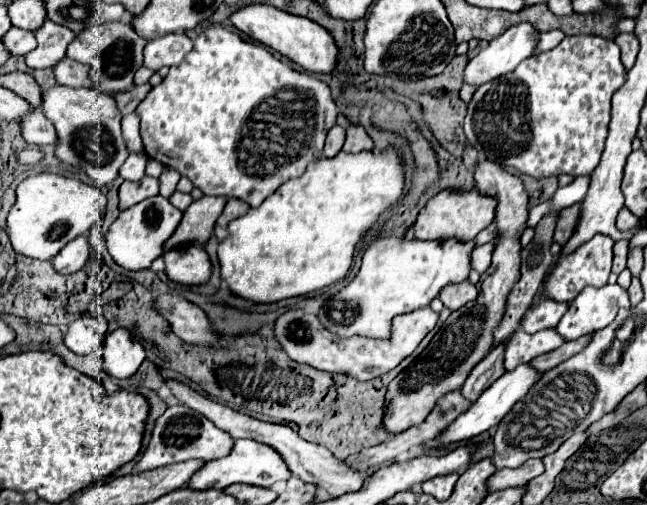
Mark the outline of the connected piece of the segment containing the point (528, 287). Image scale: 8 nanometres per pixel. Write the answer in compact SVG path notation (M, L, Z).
M548 213L548 215L544 215L544 217L540 219L540 223L536 225L536 229L534 229L536 235L534 235L532 243L526 245L526 247L522 247L522 253L520 253L520 255L522 255L520 279L516 281L516 285L512 287L512 291L510 291L510 295L508 295L506 311L504 311L504 317L502 317L500 325L492 331L492 335L494 335L494 345L492 345L492 347L496 347L496 345L508 341L508 339L520 329L520 319L522 319L522 315L530 309L530 305L532 305L532 301L534 301L534 297L536 297L536 291L540 289L540 285L542 285L542 281L544 281L546 271L548 271L548 267L550 267L552 261L554 261L552 253L550 253L550 245L554 243L552 235L554 235L554 229L556 229L556 221L558 221L558 213Z

